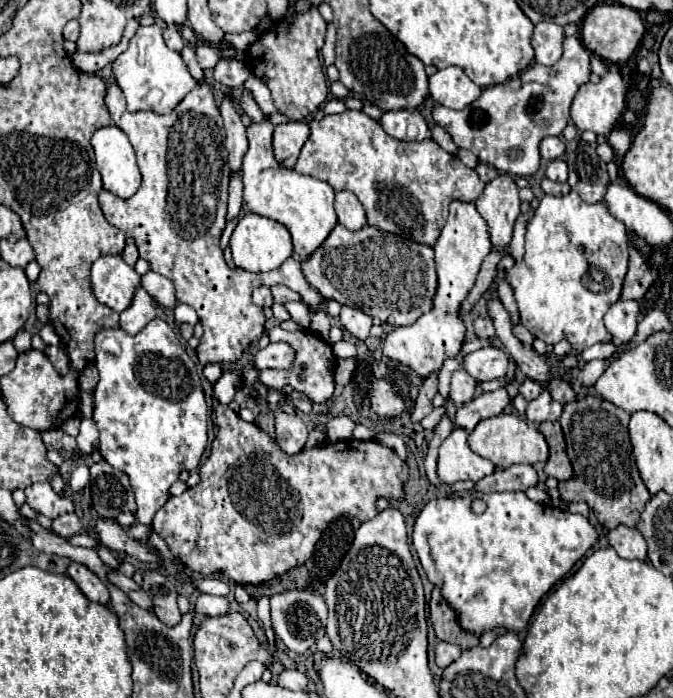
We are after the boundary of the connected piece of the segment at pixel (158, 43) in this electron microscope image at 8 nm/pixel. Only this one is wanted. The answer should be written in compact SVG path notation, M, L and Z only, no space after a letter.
M159 24L141 26L137 30L137 34L129 42L129 48L113 62L113 76L127 98L129 112L153 110L167 114L175 108L175 104L179 104L179 100L183 100L183 96L187 96L197 86L197 80L189 74L181 54L169 50L163 42Z

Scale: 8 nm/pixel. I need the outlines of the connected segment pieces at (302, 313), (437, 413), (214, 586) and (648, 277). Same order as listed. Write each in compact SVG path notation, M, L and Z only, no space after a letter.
M291 302L291 304L285 304L285 308L291 314L291 320L297 322L297 326L305 330L311 326L311 312L303 302Z
M441 406L441 408L435 408L435 410L433 410L429 416L425 416L425 418L421 420L421 426L423 426L425 430L433 430L433 428L437 426L437 422L441 420L443 412L445 412L445 406Z
M203 578L197 580L197 586L201 592L205 594L213 594L213 596L227 596L231 592L229 584L225 584L223 580L215 580L215 578Z
M631 248L629 272L625 276L621 300L629 300L629 298L641 300L651 284L653 284L653 274L651 274L651 268L649 268L647 260L635 248Z

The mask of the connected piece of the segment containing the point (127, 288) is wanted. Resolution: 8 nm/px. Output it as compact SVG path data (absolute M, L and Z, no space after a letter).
M101 256L91 266L91 288L99 302L123 312L139 286L139 274L123 262L121 256Z

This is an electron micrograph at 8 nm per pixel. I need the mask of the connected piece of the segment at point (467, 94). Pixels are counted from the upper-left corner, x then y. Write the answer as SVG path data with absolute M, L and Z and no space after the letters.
M449 66L437 70L429 78L429 94L437 104L445 108L463 110L465 106L479 98L481 88L473 84L459 66Z

